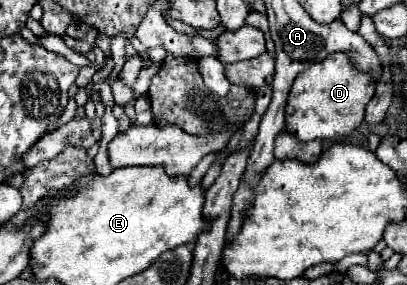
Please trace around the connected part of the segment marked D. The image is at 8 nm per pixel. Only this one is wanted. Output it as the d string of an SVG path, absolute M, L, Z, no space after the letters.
M332 53L294 79L286 103L286 131L302 143L312 139L340 139L362 123L374 89L376 85L366 73L354 69L342 53Z

